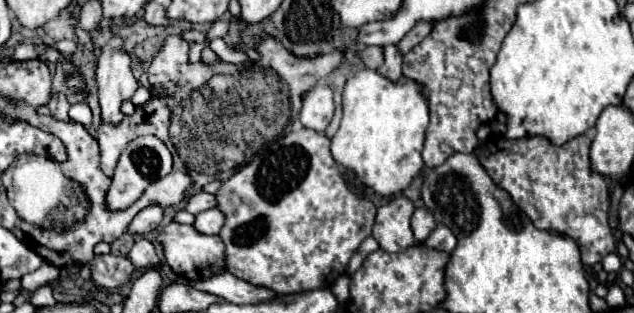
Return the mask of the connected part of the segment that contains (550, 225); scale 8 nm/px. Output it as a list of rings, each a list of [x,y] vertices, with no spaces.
[[[587,134],[567,140],[563,146],[549,142],[543,136],[525,136],[519,140],[493,138],[489,148],[477,148],[475,154],[489,176],[505,188],[513,202],[541,230],[555,230],[571,236],[579,250],[581,262],[593,266],[603,256],[617,250],[617,242],[609,230],[609,186],[607,180],[591,168],[589,158],[591,138]]]

